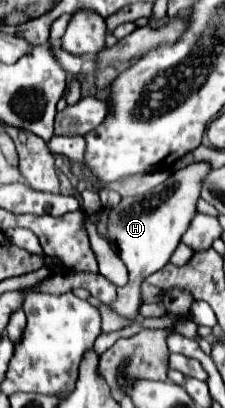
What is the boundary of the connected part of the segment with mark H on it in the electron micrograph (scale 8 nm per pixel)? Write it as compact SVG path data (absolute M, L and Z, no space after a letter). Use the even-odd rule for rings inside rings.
M193 163L185 169L175 171L165 183L157 185L153 191L137 197L125 197L117 207L109 209L107 225L111 247L129 269L129 283L117 289L117 301L113 303L113 309L119 315L137 315L141 305L141 283L145 277L169 263L175 247L181 241L181 235L187 231L189 221L197 213L195 203L199 199L201 181L209 173L209 169L209 163Z

